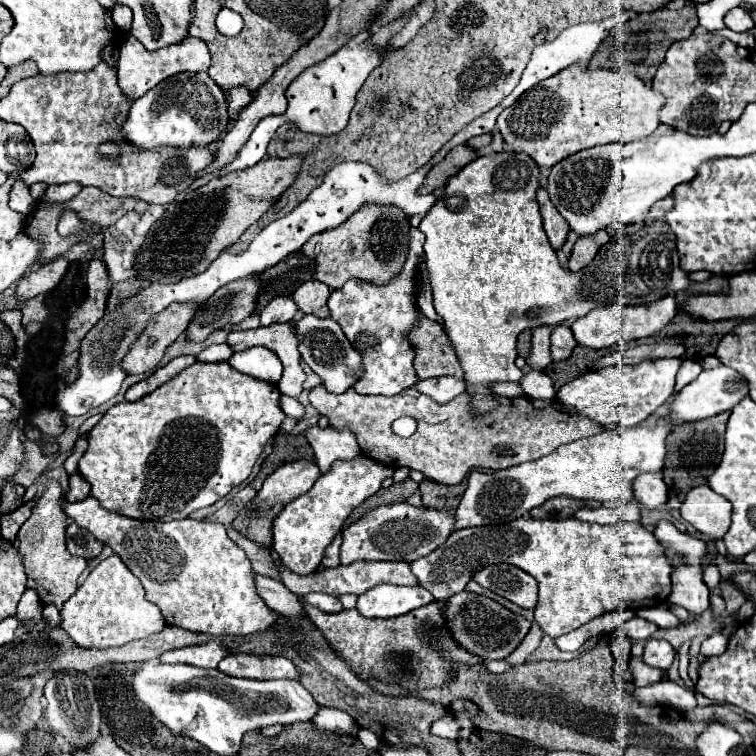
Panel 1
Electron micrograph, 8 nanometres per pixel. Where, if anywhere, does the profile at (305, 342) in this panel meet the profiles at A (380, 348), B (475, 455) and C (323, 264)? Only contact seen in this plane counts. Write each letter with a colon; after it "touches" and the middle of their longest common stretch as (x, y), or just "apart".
A: touches (351, 345)
B: touches (332, 391)
C: apart

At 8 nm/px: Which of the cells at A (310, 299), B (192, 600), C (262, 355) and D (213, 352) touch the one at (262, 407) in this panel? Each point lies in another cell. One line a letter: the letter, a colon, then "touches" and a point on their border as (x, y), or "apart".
A: apart
B: touches (132, 517)
C: touches (250, 374)
D: touches (211, 362)

